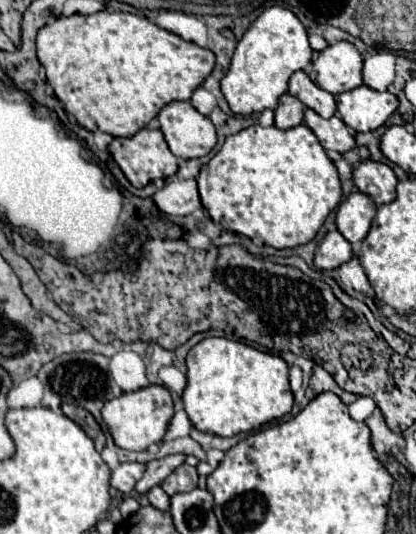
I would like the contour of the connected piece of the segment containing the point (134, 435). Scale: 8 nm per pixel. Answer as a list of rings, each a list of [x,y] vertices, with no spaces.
[[[149,385],[139,391],[123,393],[121,397],[107,401],[103,405],[101,417],[107,423],[117,447],[129,449],[129,451],[143,451],[151,443],[161,443],[167,431],[169,419],[173,417],[173,401],[171,401],[169,391],[163,385]]]

